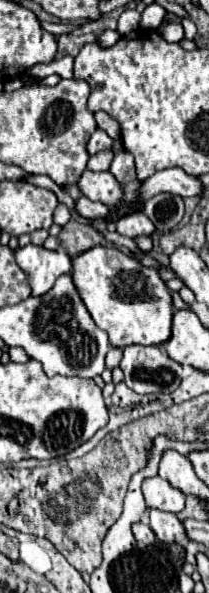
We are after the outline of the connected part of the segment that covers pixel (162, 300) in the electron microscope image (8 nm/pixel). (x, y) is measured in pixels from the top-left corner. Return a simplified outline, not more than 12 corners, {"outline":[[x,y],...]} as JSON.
{"outline":[[105,245],[73,255],[73,283],[111,345],[169,337],[157,269]]}

